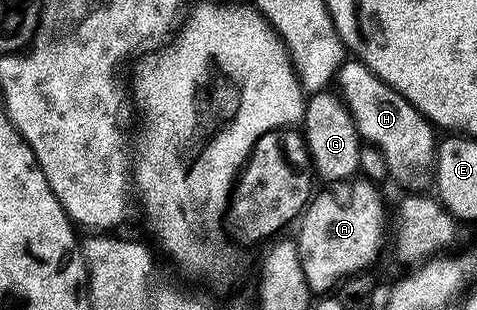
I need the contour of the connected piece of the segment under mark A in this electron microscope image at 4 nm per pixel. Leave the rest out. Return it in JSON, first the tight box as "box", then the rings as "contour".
{"box":[294,177,386,293],"contour":[[[360,177],[348,189],[348,200],[345,203],[340,203],[336,195],[313,194],[298,219],[300,232],[295,232],[294,235],[296,248],[302,261],[306,285],[313,293],[331,292],[341,279],[367,272],[368,266],[379,257],[380,250],[383,247],[385,250],[386,227],[384,231],[384,199],[380,196],[381,188]]]}

